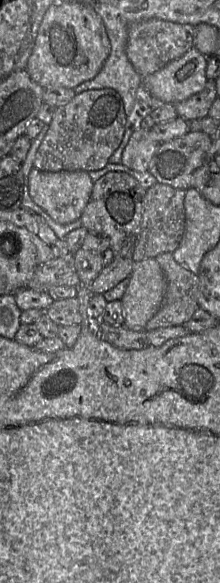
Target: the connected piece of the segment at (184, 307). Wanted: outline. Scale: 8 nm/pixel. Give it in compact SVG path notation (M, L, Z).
M161 253L154 259L164 273L166 291L160 309L144 327L146 331L182 325L199 308L198 276L181 267L172 253Z

